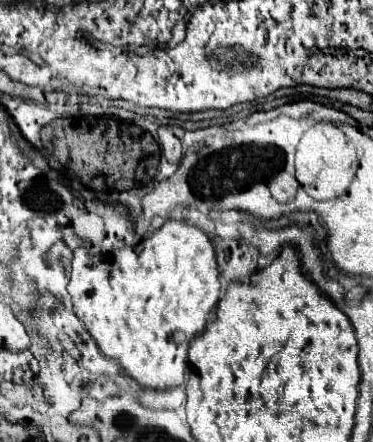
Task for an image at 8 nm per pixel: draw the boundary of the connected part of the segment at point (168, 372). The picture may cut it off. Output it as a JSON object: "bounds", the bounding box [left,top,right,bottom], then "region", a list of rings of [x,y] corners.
{"bounds":[67,221,221,389],"region":[[[167,221],[137,249],[91,253],[81,245],[73,251],[73,271],[67,291],[73,297],[75,315],[85,323],[105,357],[117,359],[125,373],[141,387],[167,389],[185,381],[189,341],[205,329],[207,315],[215,309],[221,293],[221,273],[211,237],[185,221]]]}

